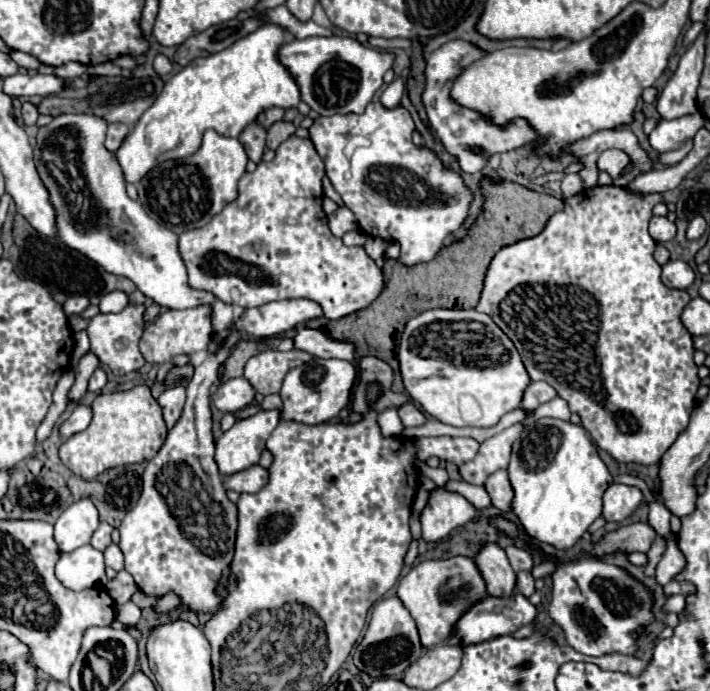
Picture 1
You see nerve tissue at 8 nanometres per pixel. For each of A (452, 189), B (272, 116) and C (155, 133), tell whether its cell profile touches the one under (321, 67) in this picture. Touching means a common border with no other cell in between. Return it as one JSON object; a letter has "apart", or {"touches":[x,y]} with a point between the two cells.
{"A":{"touches":[346,114]},"B":"apart","C":{"touches":[285,65]}}

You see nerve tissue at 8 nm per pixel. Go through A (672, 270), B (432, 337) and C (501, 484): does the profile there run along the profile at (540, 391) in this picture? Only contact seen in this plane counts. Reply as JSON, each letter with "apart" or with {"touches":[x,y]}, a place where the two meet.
{"A":"apart","B":{"touches":[523,394]},"C":"apart"}

